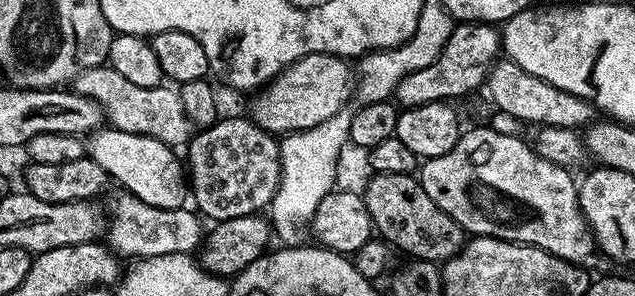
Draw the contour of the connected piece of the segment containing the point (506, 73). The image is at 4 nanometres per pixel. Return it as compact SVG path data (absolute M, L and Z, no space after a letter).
M510 59L495 62L485 82L485 89L491 92L496 110L513 115L513 119L531 127L548 125L579 131L597 117L597 110L591 102L577 95L569 95L569 91L561 91L561 87L553 87L553 83L545 83L545 79L537 79L537 75L529 75L529 71L525 71L516 61Z

